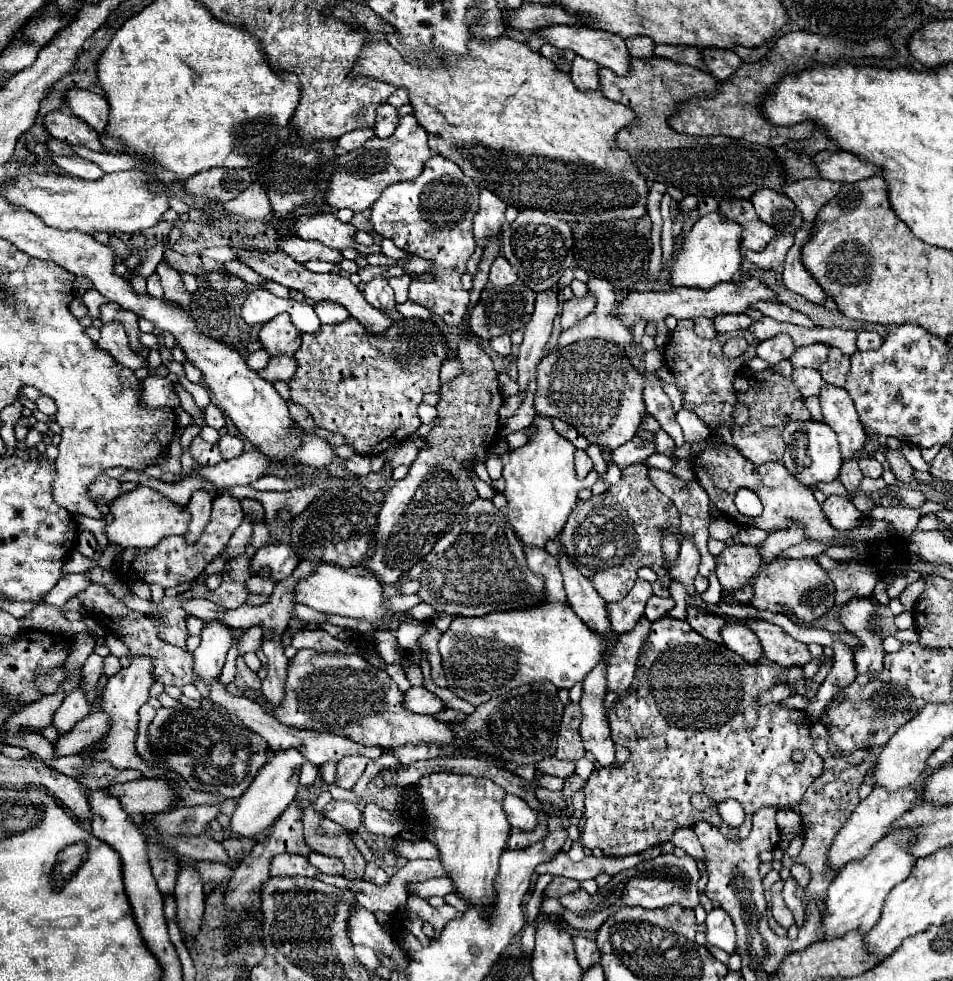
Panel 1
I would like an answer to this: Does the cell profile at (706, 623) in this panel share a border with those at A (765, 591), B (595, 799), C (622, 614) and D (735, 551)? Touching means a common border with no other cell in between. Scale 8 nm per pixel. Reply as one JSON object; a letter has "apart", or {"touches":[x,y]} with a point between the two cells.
{"A":"apart","B":{"touches":[700,634]},"C":"apart","D":"apart"}

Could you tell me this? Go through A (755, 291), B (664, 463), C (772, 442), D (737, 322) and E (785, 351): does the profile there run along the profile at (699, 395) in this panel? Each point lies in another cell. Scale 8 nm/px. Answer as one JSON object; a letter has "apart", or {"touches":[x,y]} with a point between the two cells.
{"A":{"touches":[684,319]},"B":"apart","C":{"touches":[734,409]},"D":{"touches":[739,330]},"E":{"touches":[755,348]}}

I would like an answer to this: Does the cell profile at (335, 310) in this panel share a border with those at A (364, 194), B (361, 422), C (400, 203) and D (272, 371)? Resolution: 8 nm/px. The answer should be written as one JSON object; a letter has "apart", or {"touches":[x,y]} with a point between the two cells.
{"A":"apart","B":{"touches":[336,323]},"C":"apart","D":"apart"}

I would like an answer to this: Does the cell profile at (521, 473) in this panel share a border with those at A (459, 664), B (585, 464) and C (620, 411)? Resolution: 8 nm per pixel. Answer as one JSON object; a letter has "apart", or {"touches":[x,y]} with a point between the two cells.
{"A":{"touches":[533,546]},"B":{"touches":[574,466]},"C":{"touches":[544,415]}}

